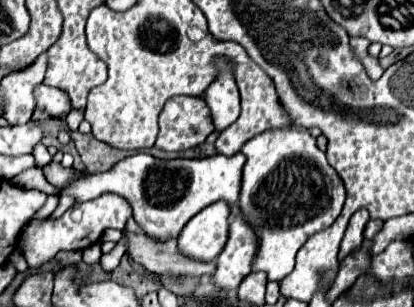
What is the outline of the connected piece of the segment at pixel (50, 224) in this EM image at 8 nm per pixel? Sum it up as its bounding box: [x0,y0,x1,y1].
[21,194,133,270]

